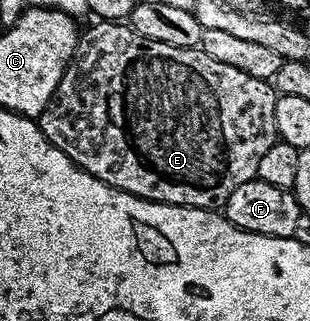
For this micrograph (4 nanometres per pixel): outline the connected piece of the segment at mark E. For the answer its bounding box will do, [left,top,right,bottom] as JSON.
[37,20,277,210]

